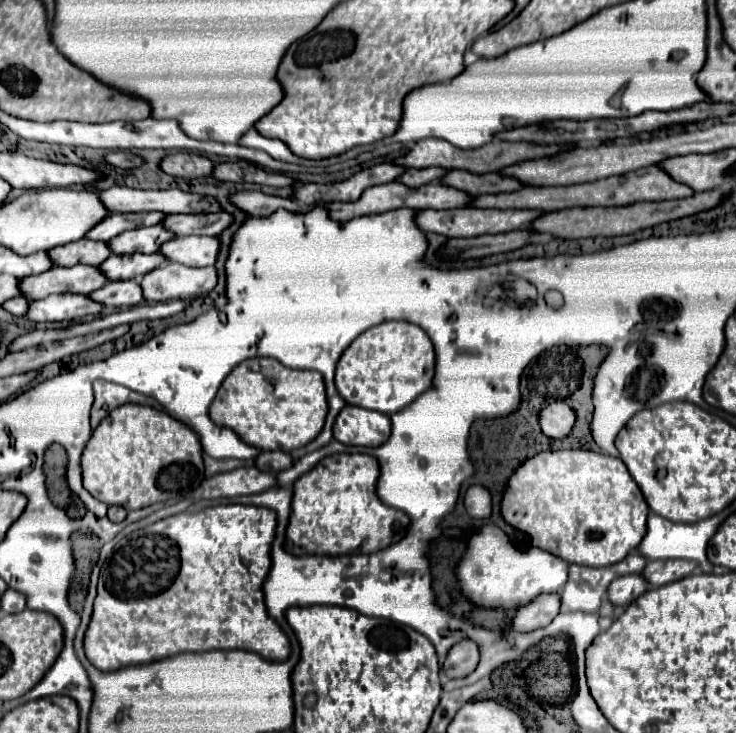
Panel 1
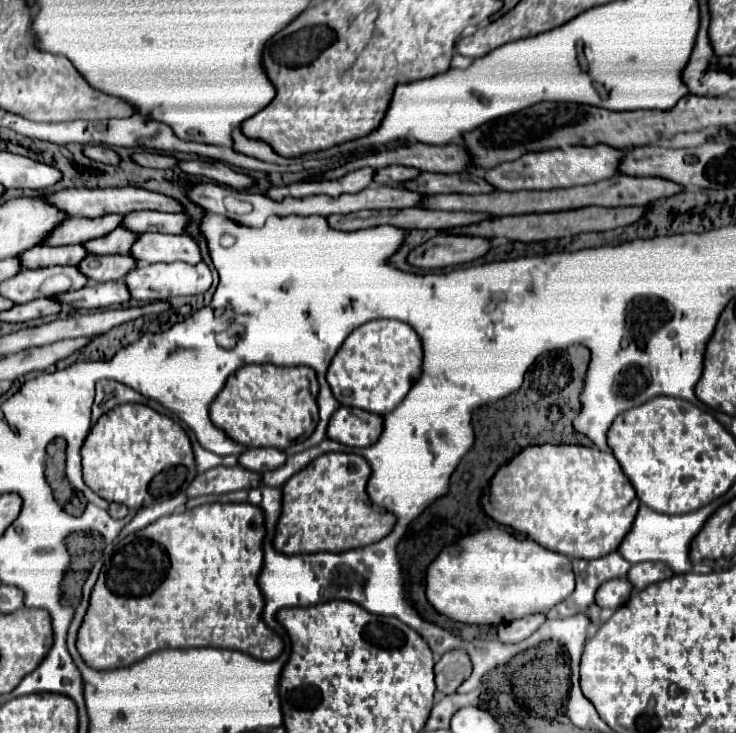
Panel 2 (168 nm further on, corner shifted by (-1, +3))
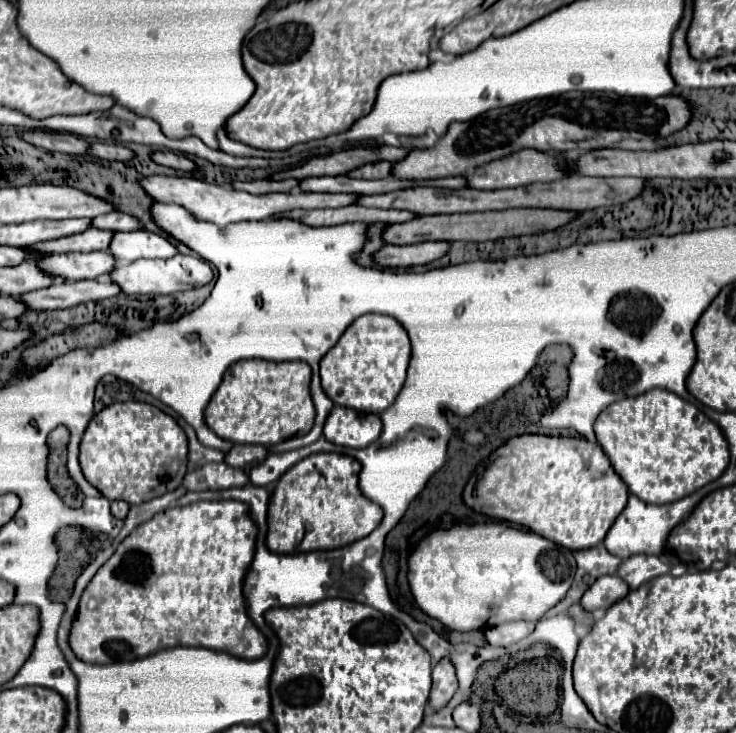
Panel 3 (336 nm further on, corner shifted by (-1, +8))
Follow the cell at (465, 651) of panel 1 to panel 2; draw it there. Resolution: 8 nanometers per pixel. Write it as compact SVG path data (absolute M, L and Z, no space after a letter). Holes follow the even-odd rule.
M464 650L446 652L434 666L436 690L442 694L454 694L456 688L470 676L472 662Z

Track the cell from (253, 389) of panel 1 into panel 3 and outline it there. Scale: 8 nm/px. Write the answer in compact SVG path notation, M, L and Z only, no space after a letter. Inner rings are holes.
M236 361L224 373L220 387L208 403L206 425L226 441L250 445L274 445L294 435L306 435L312 429L316 417L310 397L310 375L310 365L302 361Z

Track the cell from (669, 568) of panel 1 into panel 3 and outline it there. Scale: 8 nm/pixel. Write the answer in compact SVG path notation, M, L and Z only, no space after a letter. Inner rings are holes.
M632 555L618 567L618 577L622 577L630 589L636 589L646 581L668 573L668 569L668 563L664 563L658 555Z

